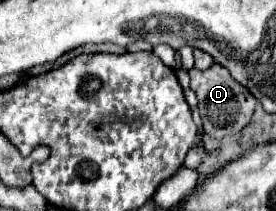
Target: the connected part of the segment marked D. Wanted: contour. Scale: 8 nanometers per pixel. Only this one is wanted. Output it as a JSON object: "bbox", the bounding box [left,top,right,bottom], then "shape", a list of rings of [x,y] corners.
{"bbox":[188,62,256,138],"shape":[[[214,62],[204,72],[192,68],[188,74],[190,74],[190,88],[198,96],[198,110],[200,110],[204,134],[208,134],[212,138],[224,138],[228,134],[236,134],[238,130],[242,130],[250,122],[250,118],[254,114],[256,98],[244,86],[240,86],[228,74],[228,70],[224,70],[224,66]]]}

